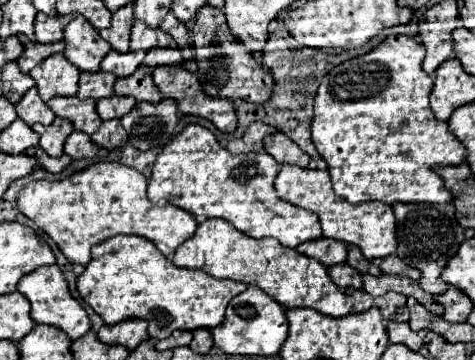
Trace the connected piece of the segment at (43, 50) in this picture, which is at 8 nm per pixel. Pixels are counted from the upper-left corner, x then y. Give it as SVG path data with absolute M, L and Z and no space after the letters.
M23 35L19 37L19 41L21 41L23 47L25 47L23 57L35 59L37 63L43 61L43 59L47 59L49 55L53 55L53 53L61 53L61 51L65 49L63 41L57 41L57 43L51 43L51 45L43 45L43 43L37 43L37 41L29 41L29 39L23 37Z

